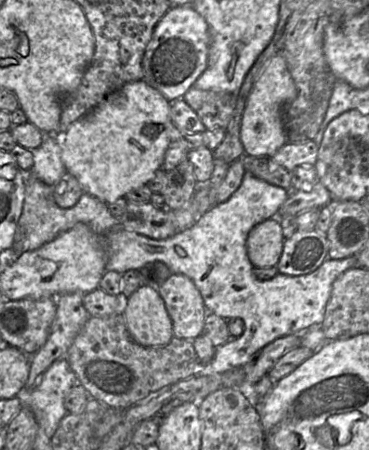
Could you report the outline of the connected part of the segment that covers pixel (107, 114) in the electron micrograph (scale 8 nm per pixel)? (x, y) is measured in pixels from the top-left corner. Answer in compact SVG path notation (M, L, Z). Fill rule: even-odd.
M135 81L109 94L95 108L73 122L61 135L61 160L67 173L75 176L84 193L105 204L125 198L130 191L146 185L161 169L165 152L171 144L170 131L175 125L171 118L171 102L145 81Z

